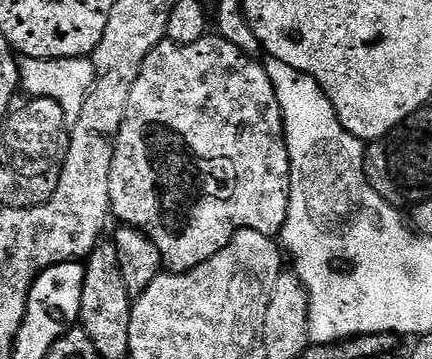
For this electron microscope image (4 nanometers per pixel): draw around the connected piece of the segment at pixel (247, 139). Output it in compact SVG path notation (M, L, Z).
M206 36L194 44L174 44L167 40L159 42L150 56L146 56L142 72L138 72L138 80L134 80L134 88L130 88L126 116L122 120L122 128L116 134L115 143L114 160L110 164L111 217L115 221L117 218L117 223L136 227L150 240L154 240L154 244L158 244L160 261L165 271L184 274L198 268L198 264L210 260L210 256L229 246L233 236L240 230L253 230L269 236L279 235L283 231L290 208L290 152L284 135L284 113L278 104L274 84L263 65L243 54L226 39Z

